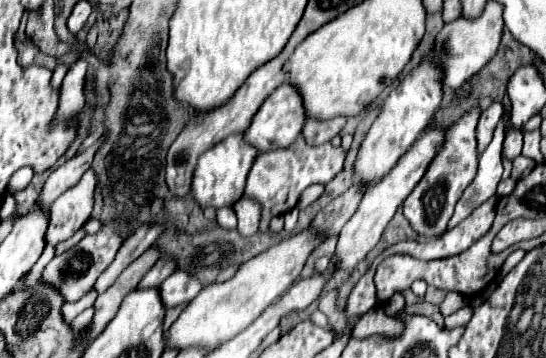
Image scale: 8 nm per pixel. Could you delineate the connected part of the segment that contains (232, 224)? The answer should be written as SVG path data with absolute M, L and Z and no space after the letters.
M231 208L217 210L217 222L219 222L221 228L227 228L227 230L237 228L237 218L235 218L235 214L231 214Z

